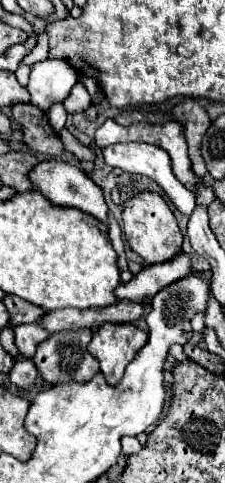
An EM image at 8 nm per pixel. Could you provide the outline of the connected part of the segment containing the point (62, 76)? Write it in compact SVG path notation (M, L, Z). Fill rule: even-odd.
M47 58L33 64L27 90L31 94L31 104L49 110L53 104L63 102L77 82L73 68L61 58Z

